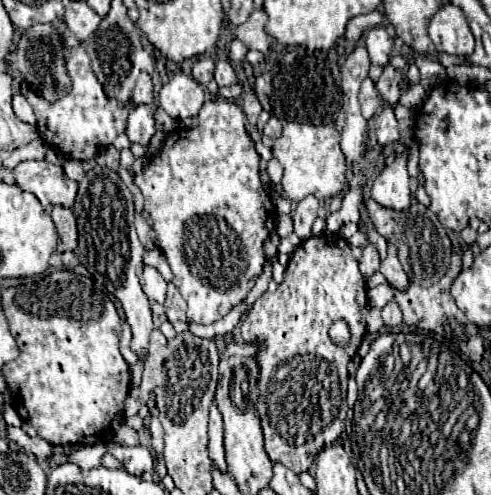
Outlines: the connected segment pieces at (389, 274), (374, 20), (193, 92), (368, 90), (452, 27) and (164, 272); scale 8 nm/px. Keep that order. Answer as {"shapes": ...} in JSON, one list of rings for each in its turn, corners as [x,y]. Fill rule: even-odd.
{"shapes":[[[[388,244],[388,256],[386,256],[386,260],[382,260],[380,272],[386,276],[388,284],[392,288],[396,288],[396,290],[406,290],[408,284],[410,284],[406,272],[402,270],[402,266],[400,266],[400,262],[396,258],[396,248],[392,248],[392,244]]],[[[378,10],[370,12],[370,14],[354,16],[354,18],[348,22],[348,26],[346,26],[346,34],[344,34],[344,36],[346,36],[348,40],[354,40],[354,42],[356,42],[366,30],[370,30],[370,28],[382,24],[382,20],[384,20],[384,16],[382,16]]],[[[176,74],[168,84],[162,86],[158,92],[158,104],[174,118],[184,120],[188,116],[196,116],[204,104],[206,90],[204,86],[196,84],[194,78],[186,74]]],[[[366,78],[362,82],[362,88],[360,88],[360,94],[358,94],[358,100],[360,100],[360,108],[362,108],[362,116],[366,120],[370,120],[376,112],[376,108],[380,106],[380,94],[374,86],[374,82],[370,78]]],[[[442,6],[430,20],[430,40],[438,52],[454,54],[454,56],[468,56],[474,50],[474,36],[466,22],[464,12],[454,6]]],[[[159,248],[147,251],[143,257],[143,262],[145,265],[156,268],[167,282],[172,280],[171,268],[164,253]]]]}

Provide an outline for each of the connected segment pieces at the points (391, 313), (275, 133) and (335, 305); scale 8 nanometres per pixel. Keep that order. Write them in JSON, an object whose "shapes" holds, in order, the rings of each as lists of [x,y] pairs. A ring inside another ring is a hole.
{"shapes":[[[[388,302],[388,304],[384,306],[384,310],[382,310],[382,320],[384,320],[384,324],[386,324],[388,328],[398,326],[398,324],[402,322],[402,312],[400,312],[400,308],[398,308],[396,302]]],[[[272,116],[272,118],[268,120],[268,124],[264,126],[262,134],[264,134],[264,136],[270,136],[270,138],[278,138],[278,136],[282,134],[282,124],[280,124],[280,120]]],[[[322,234],[312,236],[306,242],[302,242],[296,252],[292,254],[286,278],[276,288],[276,292],[264,292],[252,308],[246,312],[246,318],[242,320],[240,332],[244,340],[262,338],[266,350],[258,354],[260,360],[260,378],[258,378],[258,390],[260,390],[260,404],[264,408],[258,408],[262,430],[264,430],[264,448],[272,462],[280,462],[286,468],[294,470],[296,474],[308,472],[316,454],[332,444],[340,432],[344,430],[346,420],[346,380],[348,380],[348,362],[356,354],[364,332],[366,332],[366,312],[368,312],[368,296],[366,296],[366,282],[360,276],[358,262],[350,252],[348,242],[338,234]],[[334,320],[346,320],[350,330],[354,332],[354,338],[346,346],[336,346],[330,336],[328,328]]]]}

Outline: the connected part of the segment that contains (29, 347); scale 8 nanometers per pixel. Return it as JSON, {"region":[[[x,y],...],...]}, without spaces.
{"region":[[[58,270],[44,278],[6,288],[2,292],[2,306],[10,322],[10,332],[20,348],[20,356],[4,364],[2,374],[22,420],[32,424],[38,436],[54,446],[110,442],[124,422],[124,400],[130,390],[130,368],[120,354],[122,324],[110,296],[98,290],[90,278],[70,270]]]}

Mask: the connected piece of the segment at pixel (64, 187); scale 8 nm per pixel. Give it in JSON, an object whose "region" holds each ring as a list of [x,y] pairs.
{"region":[[[46,160],[20,162],[14,168],[14,178],[22,190],[32,192],[46,208],[56,204],[70,208],[74,204],[78,182],[66,178],[58,164],[50,164]]]}

